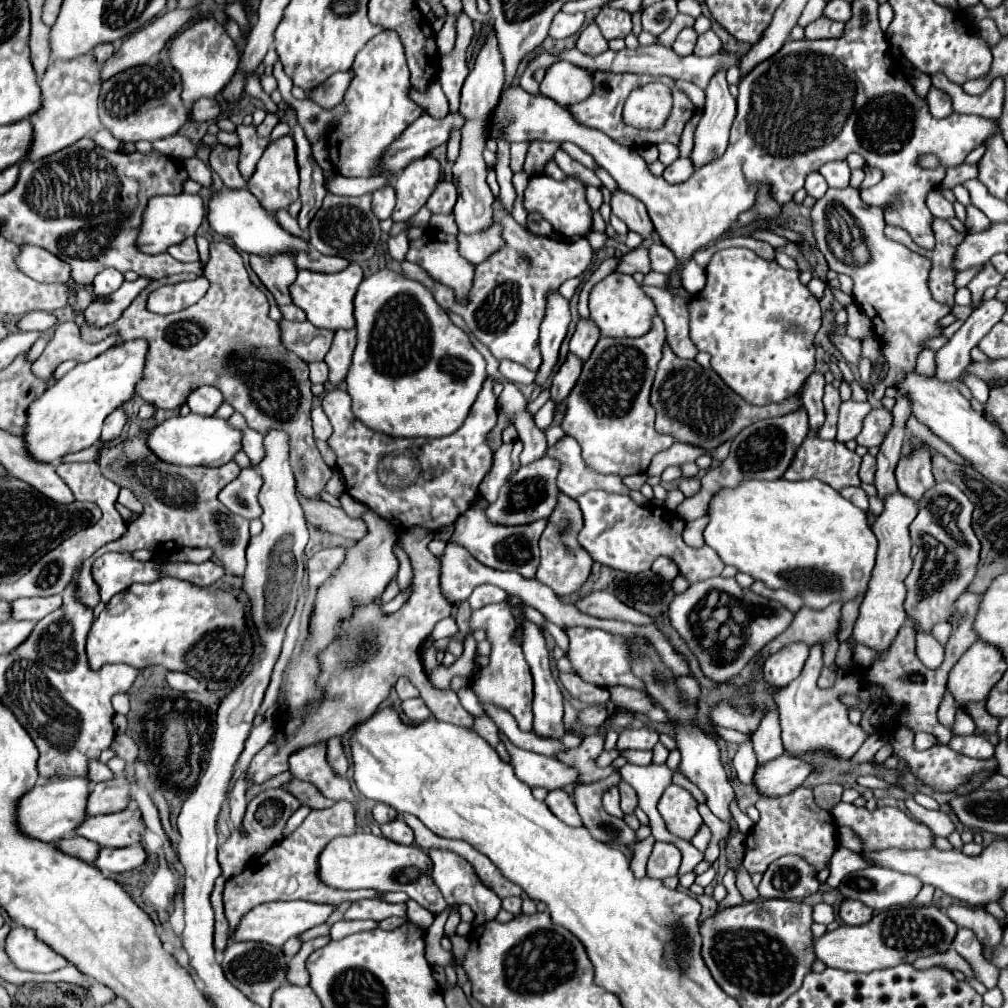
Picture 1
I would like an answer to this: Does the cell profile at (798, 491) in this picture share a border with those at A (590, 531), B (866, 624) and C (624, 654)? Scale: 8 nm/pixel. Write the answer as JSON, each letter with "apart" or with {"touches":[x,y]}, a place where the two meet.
{"A":{"touches":[716,553]},"B":{"touches":[875,558]},"C":"apart"}

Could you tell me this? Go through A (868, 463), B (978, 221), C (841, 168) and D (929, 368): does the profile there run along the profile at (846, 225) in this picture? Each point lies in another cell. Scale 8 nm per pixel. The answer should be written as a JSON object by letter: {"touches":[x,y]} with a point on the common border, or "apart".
{"A":"apart","B":"apart","C":{"touches":[838,188]},"D":{"touches":[917,357]}}

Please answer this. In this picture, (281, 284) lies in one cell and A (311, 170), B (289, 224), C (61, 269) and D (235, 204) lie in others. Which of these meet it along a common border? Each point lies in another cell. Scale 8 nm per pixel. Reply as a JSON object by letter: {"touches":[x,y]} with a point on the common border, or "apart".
{"A":"apart","B":"apart","C":"apart","D":{"touches":[273,253]}}

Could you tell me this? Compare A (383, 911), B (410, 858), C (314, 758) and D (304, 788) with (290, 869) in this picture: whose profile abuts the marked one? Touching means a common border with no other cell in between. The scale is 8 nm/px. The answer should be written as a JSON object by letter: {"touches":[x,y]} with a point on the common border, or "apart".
{"A":{"touches":[366,898]},"B":{"touches":[317,866]},"C":{"touches":[346,799]},"D":{"touches":[324,808]}}

